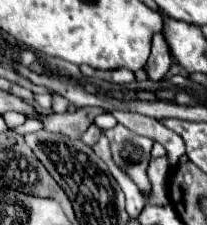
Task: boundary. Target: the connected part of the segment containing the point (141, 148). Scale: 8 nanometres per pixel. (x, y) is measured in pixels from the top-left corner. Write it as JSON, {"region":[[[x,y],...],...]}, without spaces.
{"region":[[[117,125],[109,131],[105,131],[105,135],[109,137],[109,147],[111,147],[115,165],[121,167],[133,179],[133,183],[139,187],[139,191],[143,191],[143,193],[149,191],[151,181],[147,177],[147,167],[149,167],[149,159],[151,159],[153,141],[131,133],[123,125]]]}

